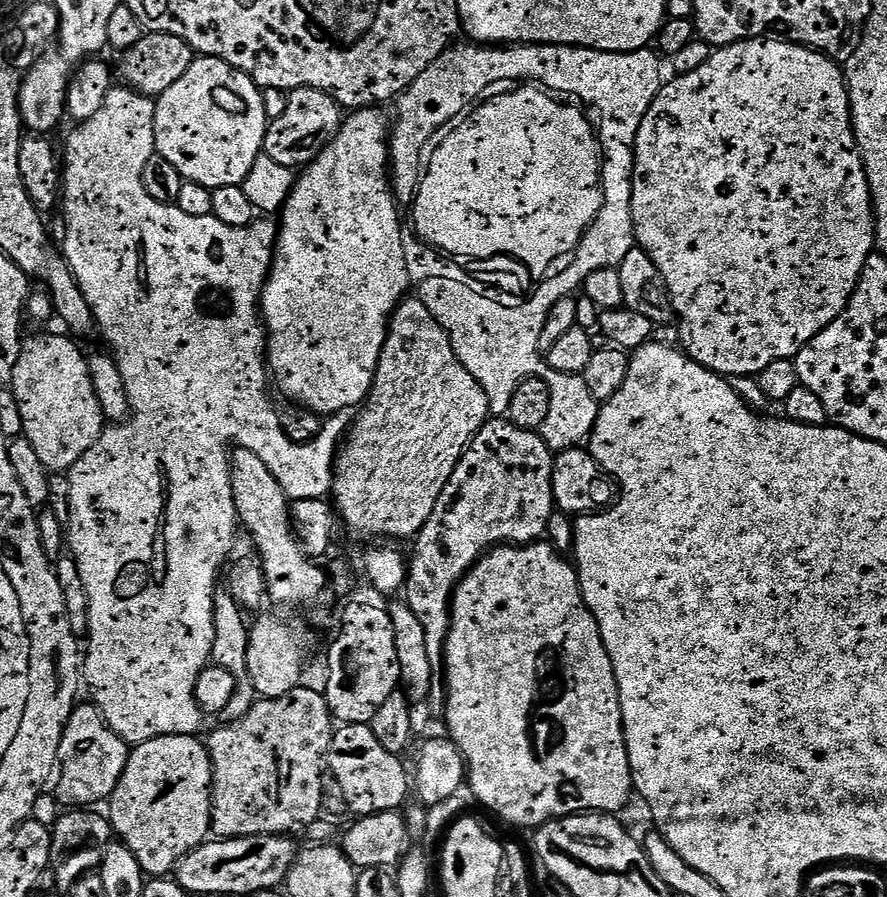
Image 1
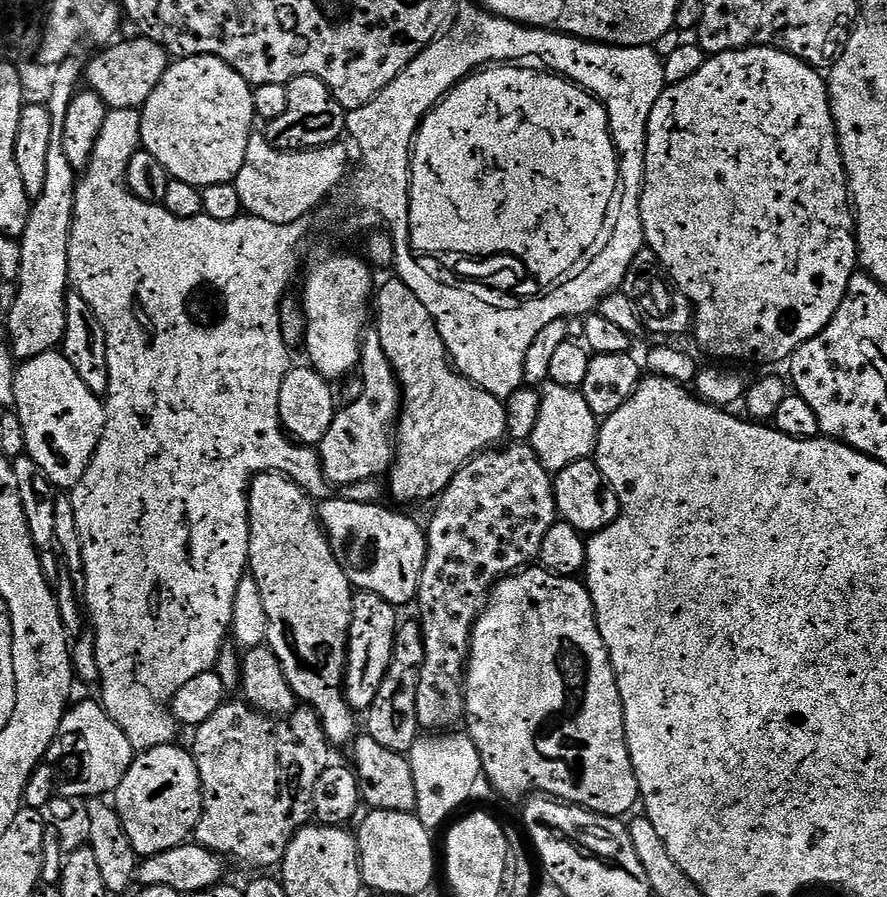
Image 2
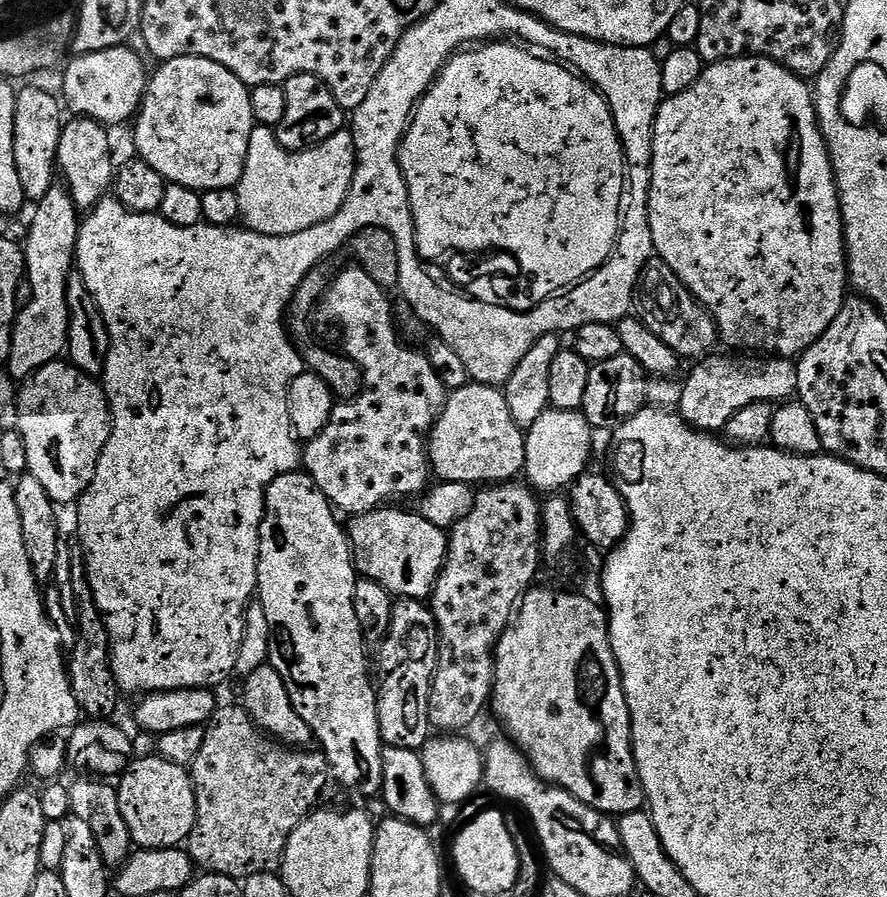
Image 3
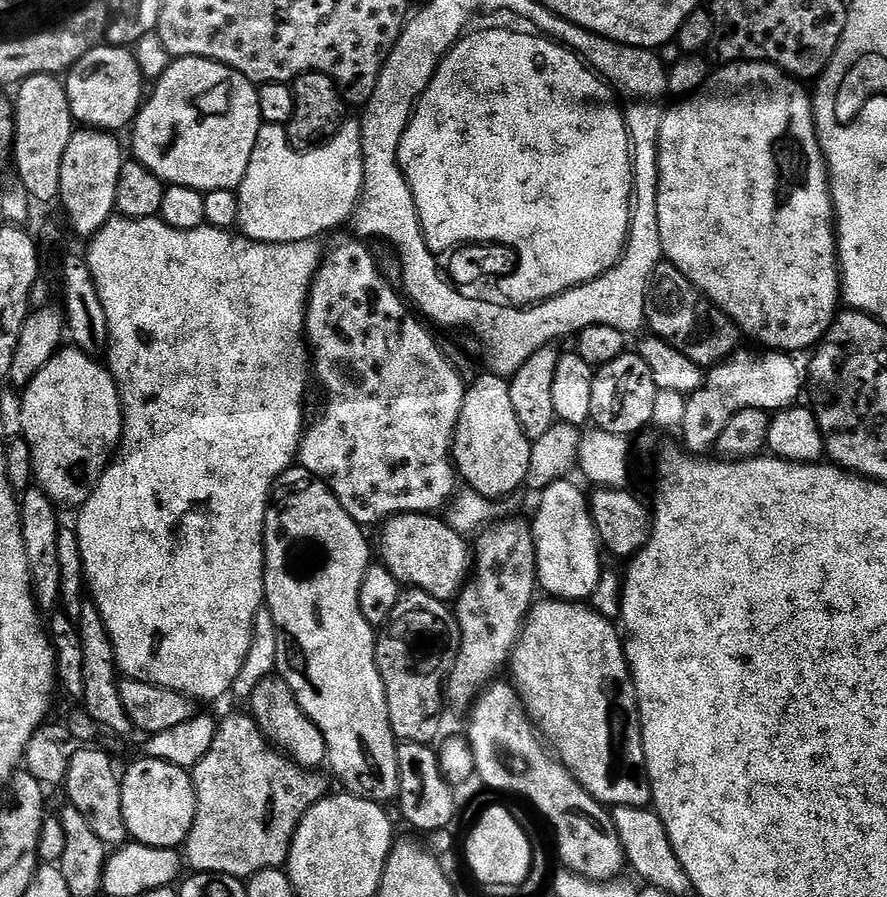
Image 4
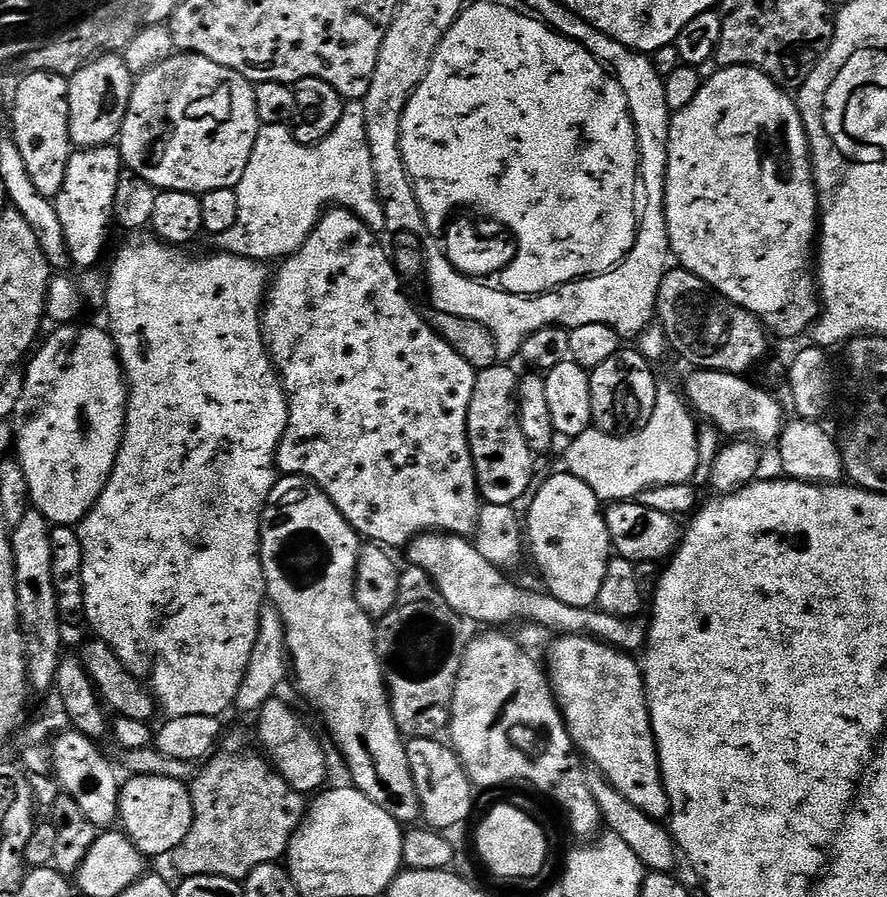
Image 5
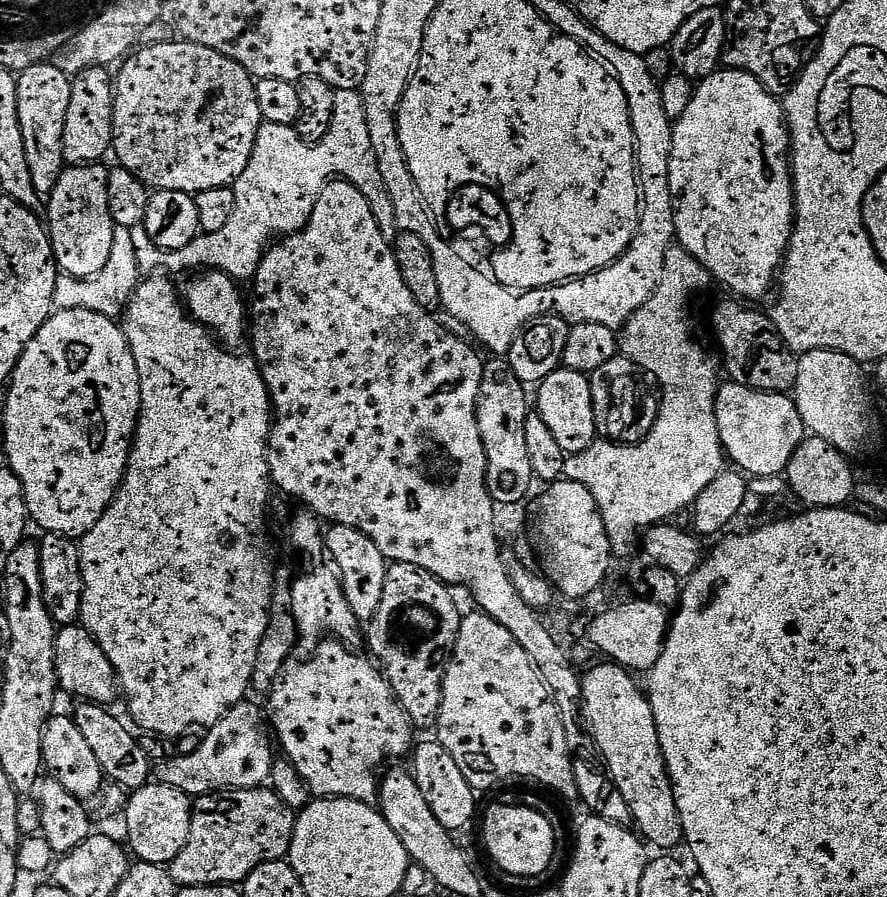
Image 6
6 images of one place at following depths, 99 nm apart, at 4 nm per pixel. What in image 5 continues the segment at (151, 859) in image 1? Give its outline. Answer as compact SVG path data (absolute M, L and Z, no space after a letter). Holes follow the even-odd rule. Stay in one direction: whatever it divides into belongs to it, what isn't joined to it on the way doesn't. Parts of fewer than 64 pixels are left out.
M132 776L123 781L120 790L119 823L122 831L145 857L164 856L176 851L190 834L192 825L192 794L183 780L161 776Z

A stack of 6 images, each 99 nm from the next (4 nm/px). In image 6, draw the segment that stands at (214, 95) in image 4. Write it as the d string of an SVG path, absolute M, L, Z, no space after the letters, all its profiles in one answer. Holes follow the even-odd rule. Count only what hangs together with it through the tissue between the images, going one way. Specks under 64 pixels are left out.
M173 40L170 42L153 43L149 47L150 48L141 47L139 51L123 65L125 68L121 70L120 76L118 72L118 81L114 86L116 93L116 110L114 112L114 118L112 119L112 150L114 156L116 152L117 158L124 163L121 164L123 169L127 172L132 172L152 190L159 190L161 192L190 192L195 194L205 192L206 190L227 188L235 185L250 162L250 156L254 150L256 139L258 138L258 130L262 123L260 107L258 106L258 94L256 93L256 80L245 68L238 66L238 62L226 58L218 50L210 50L206 46L196 44L192 41Z

